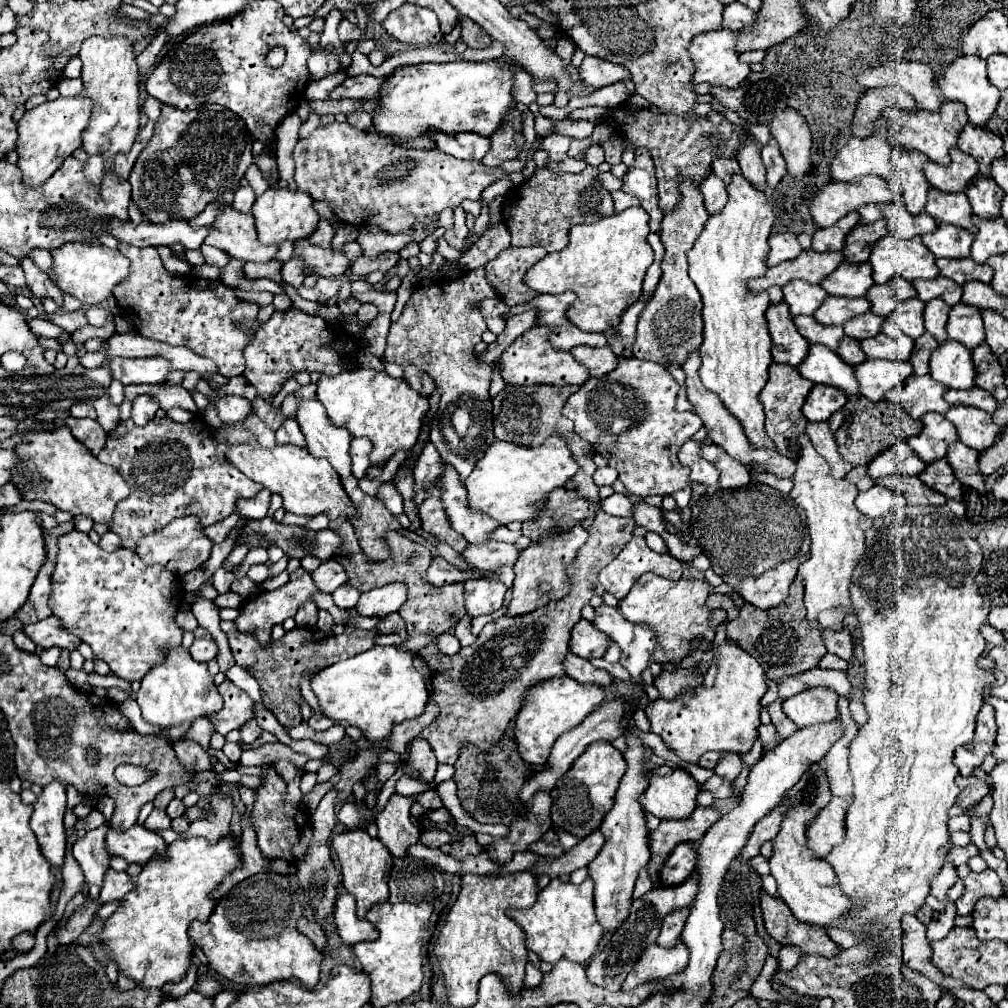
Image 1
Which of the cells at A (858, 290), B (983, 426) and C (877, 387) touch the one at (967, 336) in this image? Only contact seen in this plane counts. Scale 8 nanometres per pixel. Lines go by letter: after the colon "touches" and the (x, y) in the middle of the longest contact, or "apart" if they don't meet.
A: apart
B: apart
C: apart

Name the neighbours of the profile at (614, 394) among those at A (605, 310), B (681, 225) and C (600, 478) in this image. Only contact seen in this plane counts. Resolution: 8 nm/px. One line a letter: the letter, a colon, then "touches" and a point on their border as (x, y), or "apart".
A: apart
B: touches (650, 361)
C: touches (614, 469)

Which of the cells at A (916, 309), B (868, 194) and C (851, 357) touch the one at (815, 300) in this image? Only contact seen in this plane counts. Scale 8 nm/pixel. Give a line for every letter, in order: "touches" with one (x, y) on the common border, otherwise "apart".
A: apart
B: apart
C: apart

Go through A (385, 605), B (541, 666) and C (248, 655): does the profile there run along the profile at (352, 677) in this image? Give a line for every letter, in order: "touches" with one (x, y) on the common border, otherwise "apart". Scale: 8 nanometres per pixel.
A: apart
B: touches (421, 676)
C: touches (343, 659)

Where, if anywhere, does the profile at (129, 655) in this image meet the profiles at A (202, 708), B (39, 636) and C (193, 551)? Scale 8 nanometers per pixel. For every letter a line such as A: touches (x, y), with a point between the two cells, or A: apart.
A: touches (160, 662)
B: touches (66, 628)
C: touches (156, 563)

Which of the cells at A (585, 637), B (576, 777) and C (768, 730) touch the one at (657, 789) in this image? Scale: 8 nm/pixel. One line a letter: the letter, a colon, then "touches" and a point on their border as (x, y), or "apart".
A: apart
B: apart
C: apart

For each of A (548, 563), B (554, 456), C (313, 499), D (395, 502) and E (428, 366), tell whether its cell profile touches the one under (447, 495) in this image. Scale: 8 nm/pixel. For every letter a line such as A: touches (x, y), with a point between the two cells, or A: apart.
A: apart
B: touches (474, 508)
C: apart
D: apart
E: touches (454, 469)

